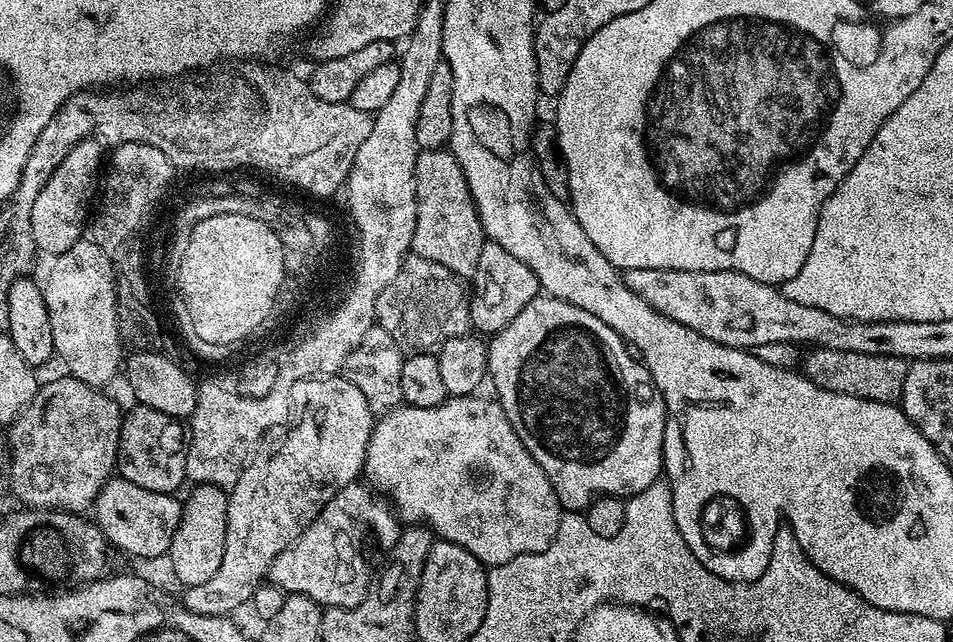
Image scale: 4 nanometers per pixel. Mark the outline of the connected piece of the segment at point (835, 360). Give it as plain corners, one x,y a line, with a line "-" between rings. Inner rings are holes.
813,347
812,353
804,360
803,375
813,380
818,386
826,390
834,390
838,394
850,394
858,398
866,398
883,404
896,404
904,393
906,376
908,374
909,361
901,356
879,356
878,354
854,354
846,350
830,350
829,348

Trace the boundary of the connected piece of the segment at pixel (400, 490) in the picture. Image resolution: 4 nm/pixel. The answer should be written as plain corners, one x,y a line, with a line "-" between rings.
484,394
449,396
436,408
404,404
399,408
383,413
372,425
370,442
366,446
362,476
379,495
390,501
397,517
405,525
422,524
431,528
439,539
449,540
466,550
470,550
470,554
474,554
474,558
478,558
485,566
505,564
510,562
510,558
518,558
522,554
534,554
546,550
552,539
558,534
562,509
550,478
546,478
542,466
538,466
538,462
534,462
530,450
526,450
522,438
518,438
518,434
510,426
510,418
506,418
506,410
502,410
500,401
495,398
487,400

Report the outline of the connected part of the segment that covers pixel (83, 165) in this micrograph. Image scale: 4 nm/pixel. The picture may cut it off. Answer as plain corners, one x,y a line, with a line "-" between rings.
85,138
75,144
62,158
62,162
48,176
42,190
34,198
34,206
30,210
30,230
34,234
34,242
41,253
49,252
49,257
61,256
66,250
81,239
86,228
86,217
90,212
90,201
102,172
101,145
95,139

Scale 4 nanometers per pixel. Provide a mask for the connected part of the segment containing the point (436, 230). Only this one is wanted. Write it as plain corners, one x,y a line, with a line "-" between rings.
447,147
421,151
416,158
416,221
411,251
430,262
438,262
438,266
446,266
446,270
456,276
470,278
478,270
478,254
482,254
485,242
484,227
480,224
462,166
458,166
454,154

